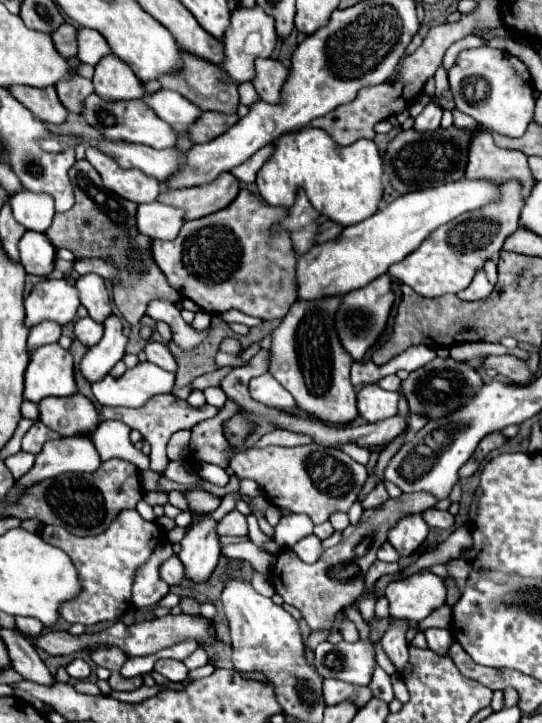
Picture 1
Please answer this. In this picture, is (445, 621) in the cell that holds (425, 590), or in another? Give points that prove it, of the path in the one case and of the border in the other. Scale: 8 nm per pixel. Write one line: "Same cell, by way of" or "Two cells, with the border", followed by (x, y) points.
Two cells, with the border (417, 626), (419, 622), (428, 617), (433, 611), (436, 611), (436, 609), (445, 605), (445, 603)

